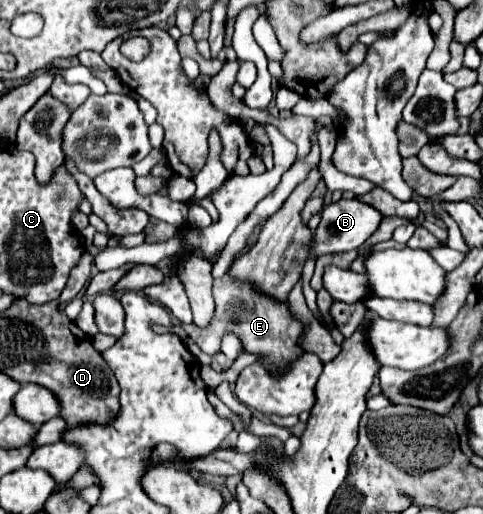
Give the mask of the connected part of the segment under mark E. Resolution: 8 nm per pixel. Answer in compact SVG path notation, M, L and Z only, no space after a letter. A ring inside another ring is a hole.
M229 274L213 282L213 298L217 308L207 330L197 328L195 324L183 324L183 330L199 344L199 348L205 354L213 356L221 350L221 338L227 330L237 334L237 338L243 342L247 352L261 356L259 364L263 364L265 370L273 370L273 374L279 374L279 370L289 366L293 358L299 358L303 354L303 350L297 346L303 326L301 322L293 320L287 302L277 302L273 298L267 298L265 294L247 286L245 282L233 282Z

